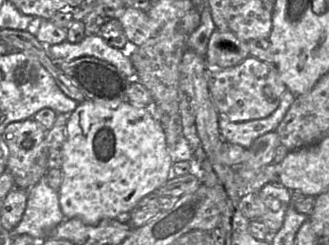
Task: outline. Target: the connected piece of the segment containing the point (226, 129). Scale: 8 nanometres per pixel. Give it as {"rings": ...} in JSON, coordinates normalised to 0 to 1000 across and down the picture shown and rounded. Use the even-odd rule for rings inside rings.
{"rings":[[[869,363],[857,384],[845,437],[809,482],[742,498],[699,498],[666,473],[663,514],[681,580],[723,588],[754,608],[778,563],[842,527],[897,396]]]}

